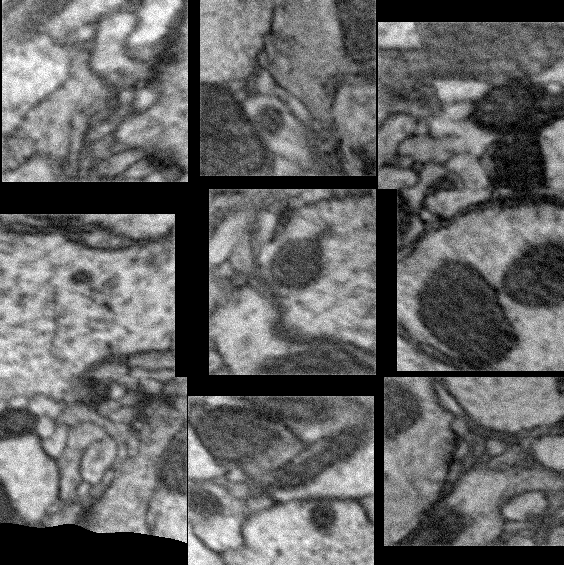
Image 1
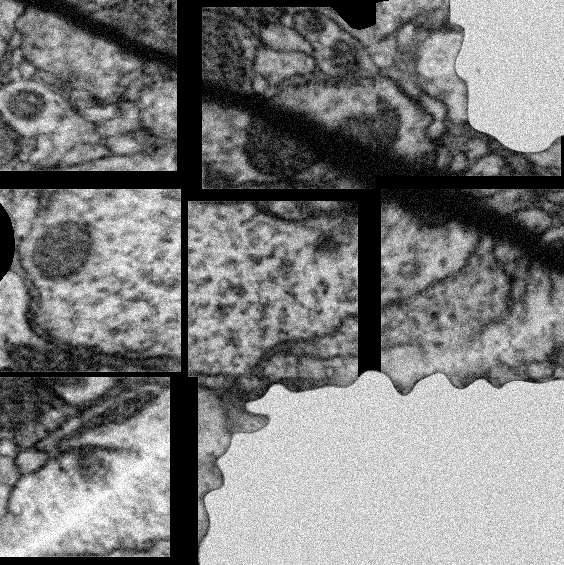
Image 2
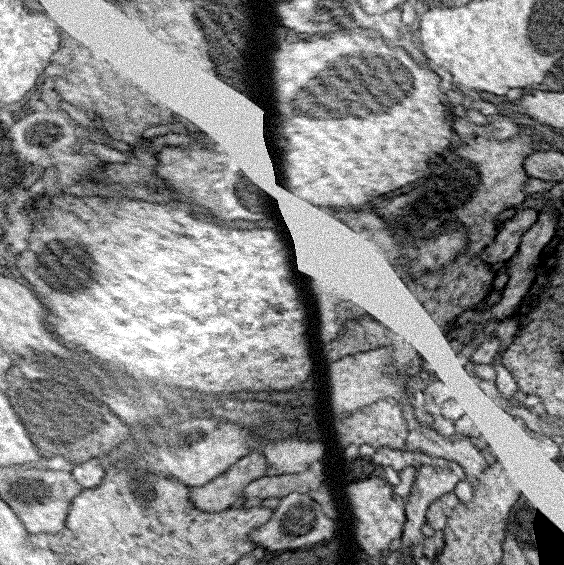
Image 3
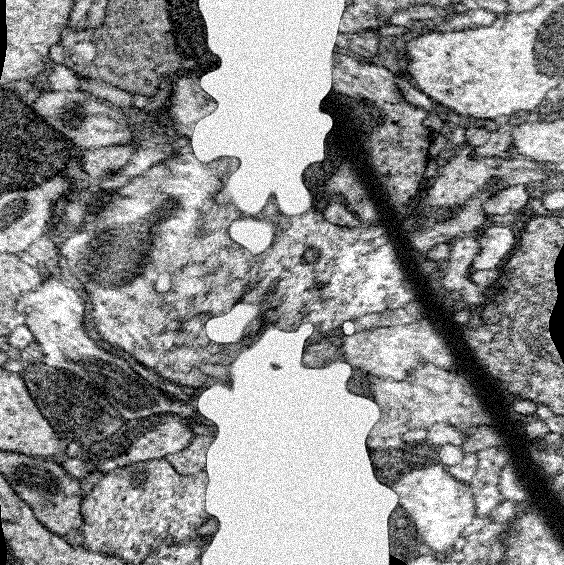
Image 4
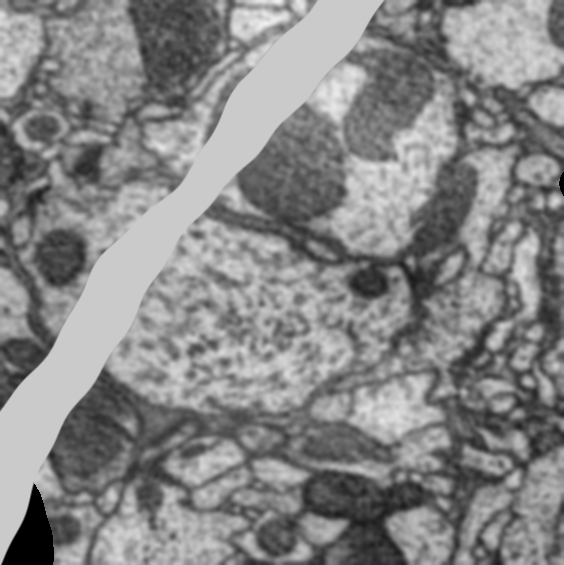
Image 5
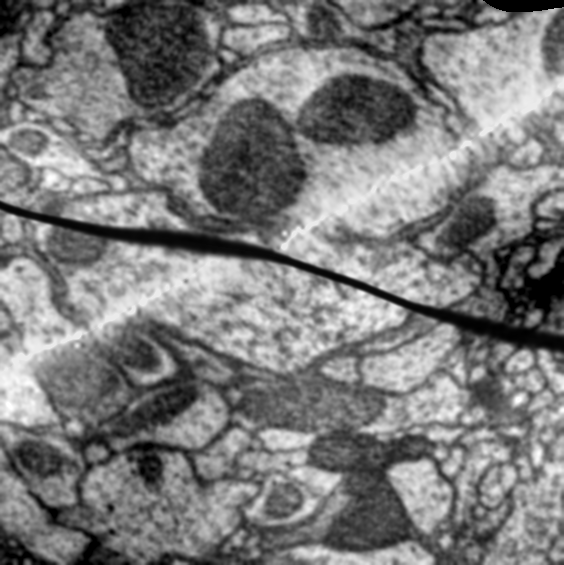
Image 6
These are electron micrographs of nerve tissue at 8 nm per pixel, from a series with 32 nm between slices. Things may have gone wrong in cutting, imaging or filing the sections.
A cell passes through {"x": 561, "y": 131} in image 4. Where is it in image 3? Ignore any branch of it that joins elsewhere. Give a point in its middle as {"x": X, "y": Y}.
{"x": 563, "y": 110}

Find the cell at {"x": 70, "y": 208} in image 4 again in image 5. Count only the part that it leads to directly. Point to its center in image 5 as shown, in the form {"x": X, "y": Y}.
{"x": 20, "y": 232}

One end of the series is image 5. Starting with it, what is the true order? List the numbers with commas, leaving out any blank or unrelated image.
5, 3, 2, 6, 1, 4

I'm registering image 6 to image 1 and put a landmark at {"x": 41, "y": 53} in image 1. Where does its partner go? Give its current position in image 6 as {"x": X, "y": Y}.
{"x": 464, "y": 265}

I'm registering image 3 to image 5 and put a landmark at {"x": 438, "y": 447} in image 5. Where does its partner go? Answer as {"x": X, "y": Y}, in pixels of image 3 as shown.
{"x": 388, "y": 421}

